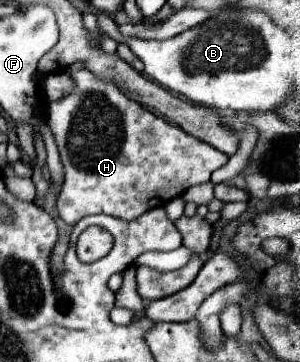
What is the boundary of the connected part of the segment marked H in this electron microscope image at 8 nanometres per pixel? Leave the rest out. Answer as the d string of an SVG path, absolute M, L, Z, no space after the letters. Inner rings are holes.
M88 69L72 71L70 77L74 83L72 91L66 97L48 103L46 111L46 121L54 133L64 167L64 183L58 193L58 215L64 223L76 225L82 217L96 213L128 221L136 219L148 209L166 205L170 199L180 197L188 187L210 181L210 175L226 165L228 157L222 151L198 141L178 125L152 115L142 105L128 99L120 89L116 89L116 85L100 79Z

